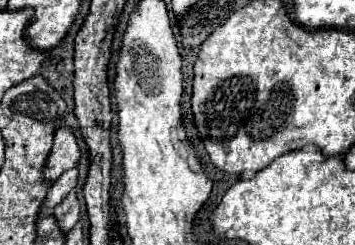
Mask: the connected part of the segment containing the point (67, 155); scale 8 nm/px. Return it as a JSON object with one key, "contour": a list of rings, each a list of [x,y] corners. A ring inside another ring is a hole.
{"contour":[[[62,125],[56,131],[54,147],[52,147],[52,153],[50,153],[46,169],[44,169],[46,179],[56,181],[64,171],[76,167],[80,157],[82,157],[82,151],[80,151],[80,145],[76,141],[76,135],[74,135],[72,127]]]}

